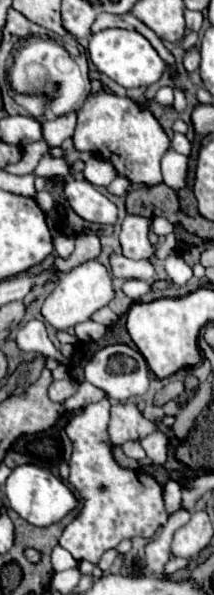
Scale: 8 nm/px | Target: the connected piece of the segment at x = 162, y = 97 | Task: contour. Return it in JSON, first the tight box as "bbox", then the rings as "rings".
{"bbox":[153,86,174,106],"rings":[[[170,86],[161,87],[153,97],[153,100],[162,106],[171,106],[174,101],[174,92]]]}

